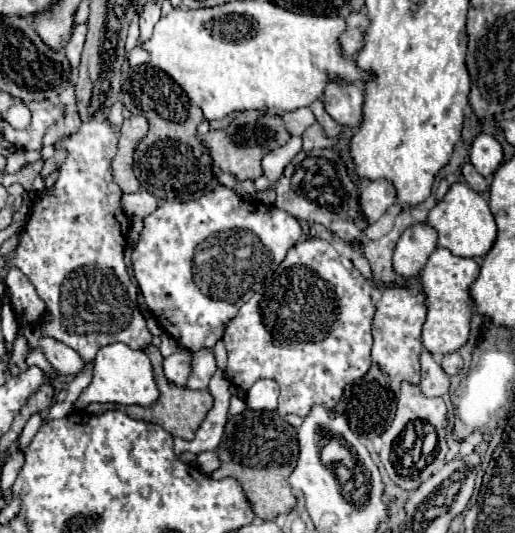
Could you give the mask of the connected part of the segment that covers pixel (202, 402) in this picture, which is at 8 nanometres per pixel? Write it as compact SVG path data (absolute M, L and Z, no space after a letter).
M148 346L146 348L146 354L150 356L152 360L152 366L154 366L154 378L158 382L158 388L160 388L160 400L150 406L150 408L144 408L144 406L118 406L118 404L90 404L88 406L88 412L90 414L104 414L106 410L122 410L124 414L130 414L130 418L138 418L138 420L144 420L144 422L154 422L158 426L162 426L168 434L172 436L180 436L182 440L194 440L194 434L196 430L200 428L202 420L206 418L208 410L212 408L214 400L210 396L208 390L190 390L190 388L178 388L174 384L170 384L166 378L164 378L164 372L162 372L162 354L156 346Z

